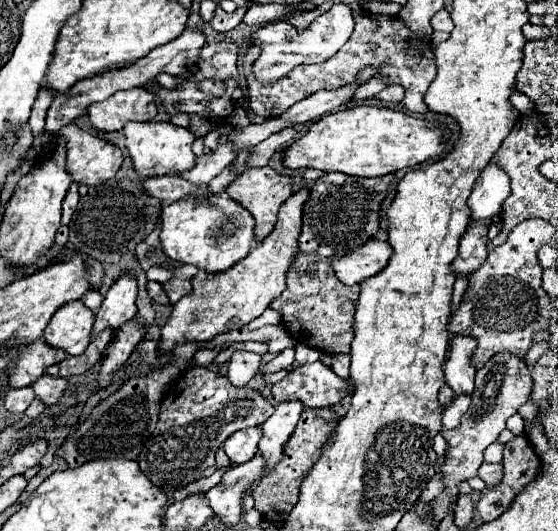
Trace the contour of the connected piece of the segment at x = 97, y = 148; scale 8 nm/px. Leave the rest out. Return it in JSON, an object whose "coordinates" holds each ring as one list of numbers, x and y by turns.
{"coordinates":[[75,123,63,127,61,135,67,141,65,167,75,183,99,185,107,179,113,179,121,169,123,153,99,137,81,131]]}

